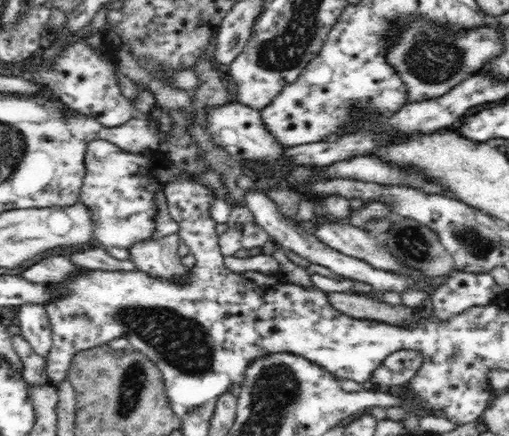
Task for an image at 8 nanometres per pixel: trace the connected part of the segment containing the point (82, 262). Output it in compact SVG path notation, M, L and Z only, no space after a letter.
M96 245L80 252L62 253L78 268L91 270L133 270L135 265L131 260L118 260L107 253L103 246Z

